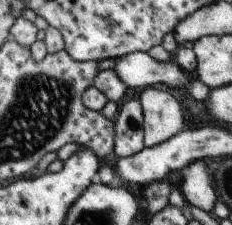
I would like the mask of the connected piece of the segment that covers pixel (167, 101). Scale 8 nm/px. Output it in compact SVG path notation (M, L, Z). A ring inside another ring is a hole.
M147 88L140 93L145 113L145 144L154 147L188 130L180 101L168 90Z

